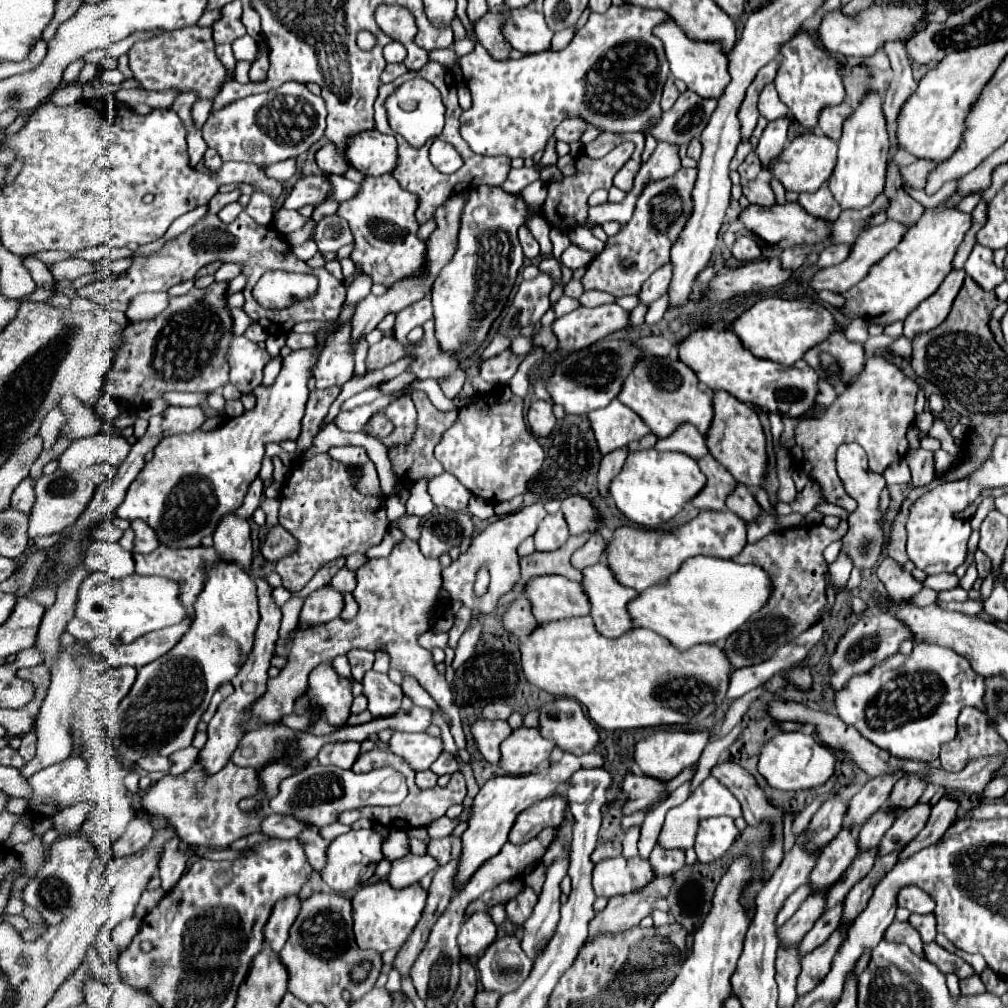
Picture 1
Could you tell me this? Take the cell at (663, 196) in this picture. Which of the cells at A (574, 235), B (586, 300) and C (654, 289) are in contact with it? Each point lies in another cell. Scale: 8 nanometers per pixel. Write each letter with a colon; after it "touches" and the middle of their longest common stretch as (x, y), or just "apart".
A: touches (601, 250)
B: touches (602, 291)
C: touches (650, 275)

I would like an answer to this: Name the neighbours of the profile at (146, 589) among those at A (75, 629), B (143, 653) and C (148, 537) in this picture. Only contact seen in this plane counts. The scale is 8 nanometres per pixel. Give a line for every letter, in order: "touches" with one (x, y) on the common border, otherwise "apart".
A: touches (85, 622)
B: touches (143, 634)
C: apart

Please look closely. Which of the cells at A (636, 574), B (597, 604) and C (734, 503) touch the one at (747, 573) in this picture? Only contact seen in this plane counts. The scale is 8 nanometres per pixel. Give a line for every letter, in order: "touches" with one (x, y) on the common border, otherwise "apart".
A: touches (681, 566)
B: touches (626, 609)
C: apart

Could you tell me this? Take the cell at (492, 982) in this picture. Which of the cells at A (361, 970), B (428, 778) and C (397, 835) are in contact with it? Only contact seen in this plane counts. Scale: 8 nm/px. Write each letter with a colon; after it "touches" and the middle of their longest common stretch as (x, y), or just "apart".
A: apart
B: apart
C: apart

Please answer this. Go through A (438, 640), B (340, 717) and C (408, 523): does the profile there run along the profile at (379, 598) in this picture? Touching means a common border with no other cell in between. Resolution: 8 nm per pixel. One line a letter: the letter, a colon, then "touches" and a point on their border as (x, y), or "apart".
A: touches (420, 644)
B: touches (308, 682)
C: touches (411, 539)

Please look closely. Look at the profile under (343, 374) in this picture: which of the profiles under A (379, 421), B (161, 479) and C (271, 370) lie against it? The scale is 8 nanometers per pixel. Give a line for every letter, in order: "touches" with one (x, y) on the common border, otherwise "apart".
A: apart
B: touches (319, 356)
C: apart

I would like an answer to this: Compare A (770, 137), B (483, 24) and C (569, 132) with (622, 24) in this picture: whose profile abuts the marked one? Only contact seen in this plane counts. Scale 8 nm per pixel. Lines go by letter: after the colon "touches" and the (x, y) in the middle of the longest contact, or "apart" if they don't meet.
A: apart
B: touches (489, 54)
C: touches (569, 115)

